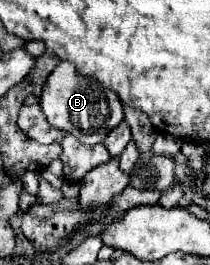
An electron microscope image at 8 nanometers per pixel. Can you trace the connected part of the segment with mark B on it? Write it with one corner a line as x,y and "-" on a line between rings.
59,62
49,74
47,82
43,84
39,106
53,128
73,134
87,146
103,142
103,138
123,120
123,104
119,102
119,96
103,88
99,82
77,74
71,62

